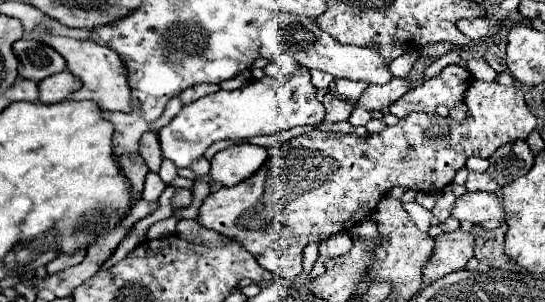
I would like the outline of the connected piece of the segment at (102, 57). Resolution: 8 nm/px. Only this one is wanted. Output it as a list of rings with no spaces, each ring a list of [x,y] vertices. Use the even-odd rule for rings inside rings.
[[[45,24],[35,26],[33,38],[39,40],[41,44],[47,44],[55,52],[59,52],[67,62],[67,70],[71,74],[79,76],[83,86],[73,93],[69,100],[95,100],[101,104],[103,110],[111,110],[111,112],[131,112],[133,110],[131,88],[129,88],[129,80],[127,80],[127,68],[125,68],[123,58],[115,50],[111,52],[111,48],[95,44],[91,40],[75,40],[75,38],[55,36],[49,32],[49,28]],[[109,96],[111,96],[111,102],[109,102]]]

